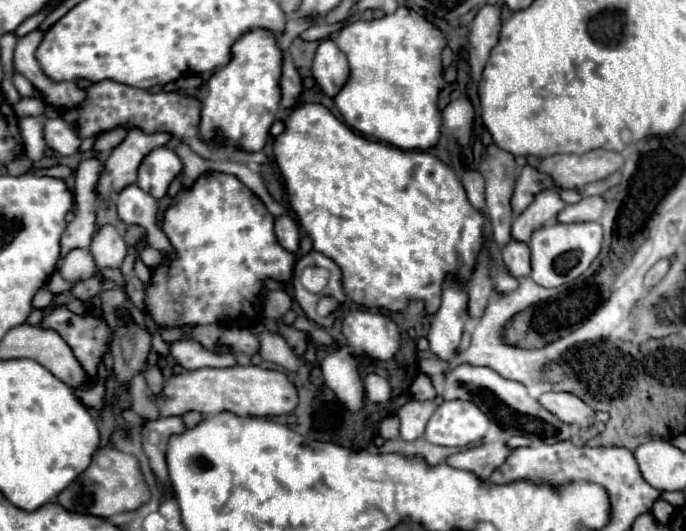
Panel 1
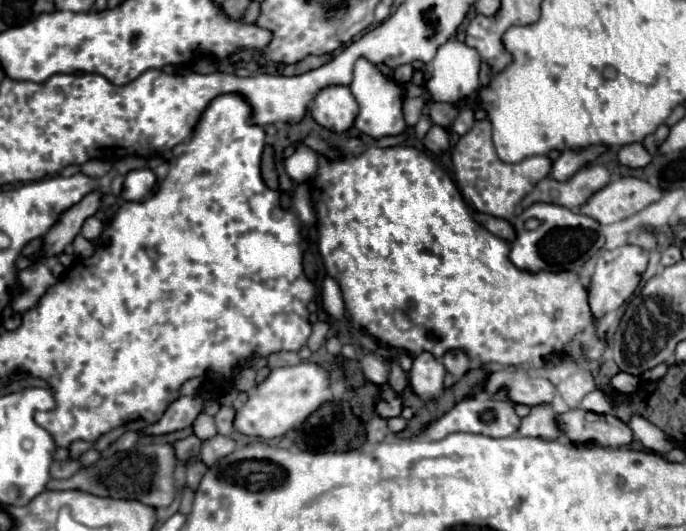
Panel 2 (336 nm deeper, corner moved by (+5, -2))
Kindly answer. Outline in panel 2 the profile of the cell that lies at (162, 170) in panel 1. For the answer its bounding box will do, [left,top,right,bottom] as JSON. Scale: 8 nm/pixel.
[122,169,156,201]

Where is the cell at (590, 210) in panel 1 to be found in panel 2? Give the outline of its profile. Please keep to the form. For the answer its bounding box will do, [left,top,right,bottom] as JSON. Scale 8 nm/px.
[580,177,662,225]

